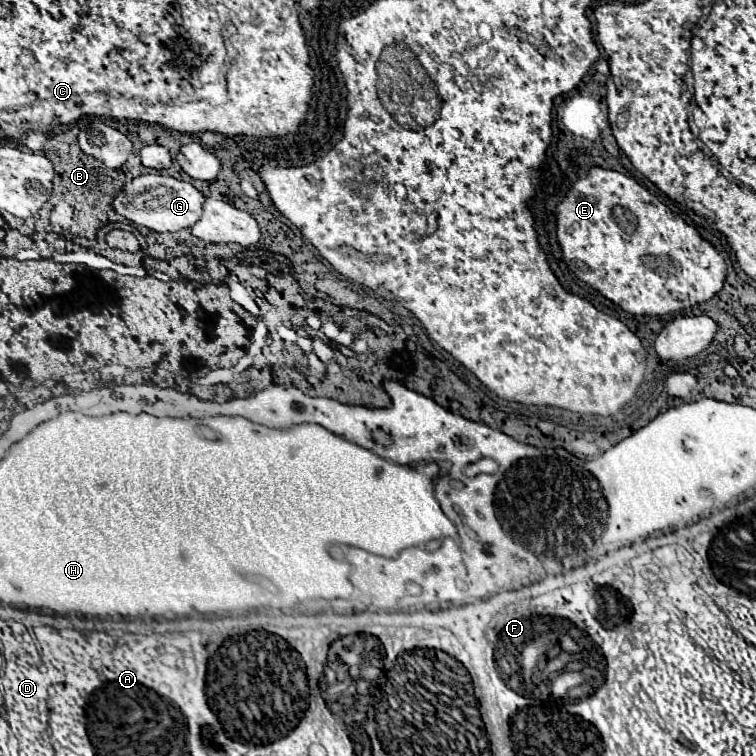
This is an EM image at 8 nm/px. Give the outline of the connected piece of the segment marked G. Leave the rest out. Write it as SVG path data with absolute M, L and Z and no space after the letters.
M148 173L132 179L112 201L112 207L116 213L124 215L126 219L144 225L156 233L166 233L166 231L178 231L184 227L194 227L194 223L202 215L202 203L206 197L192 185L180 179L174 179L170 175L162 173Z

